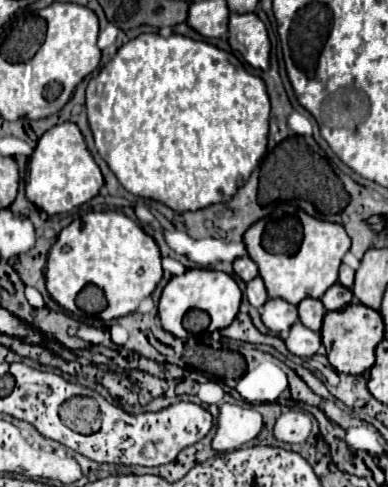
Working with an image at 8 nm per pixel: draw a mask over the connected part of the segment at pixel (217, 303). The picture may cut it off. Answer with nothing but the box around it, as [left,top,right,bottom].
[159,268,241,340]

